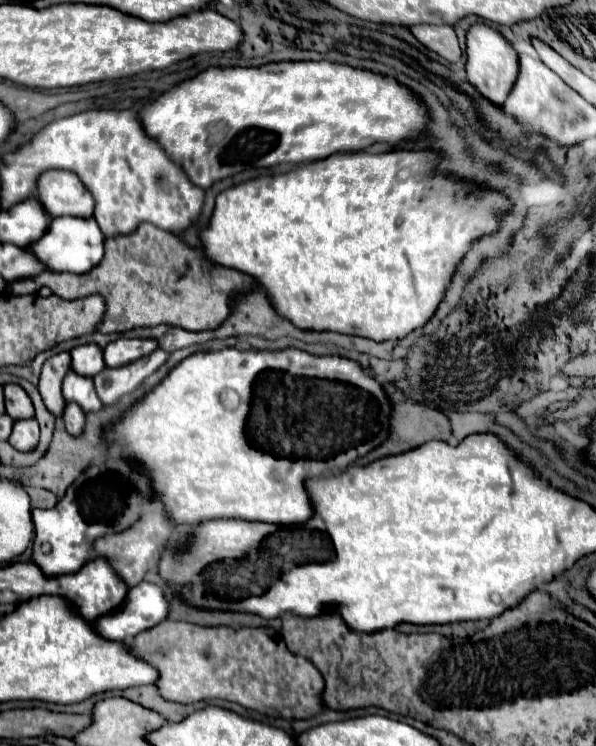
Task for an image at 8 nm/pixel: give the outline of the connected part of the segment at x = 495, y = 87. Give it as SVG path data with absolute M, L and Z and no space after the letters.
M478 22L474 24L470 30L468 30L468 62L466 62L466 74L468 74L468 80L478 86L478 90L490 98L492 102L496 104L502 104L514 82L518 80L518 52L514 50L514 46L490 24L484 24L484 22Z

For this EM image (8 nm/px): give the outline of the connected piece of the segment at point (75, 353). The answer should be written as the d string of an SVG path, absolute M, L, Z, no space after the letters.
M86 344L86 346L78 346L74 350L70 350L72 356L72 364L70 368L80 374L80 376L88 376L94 378L98 372L104 370L104 360L102 360L102 348L96 344Z

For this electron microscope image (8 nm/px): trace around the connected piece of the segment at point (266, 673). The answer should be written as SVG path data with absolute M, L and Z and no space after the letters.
M164 620L162 624L140 632L134 640L128 642L132 652L146 662L154 664L160 672L160 680L156 686L166 700L190 704L200 700L224 698L230 702L238 702L246 708L258 710L268 716L280 718L312 718L324 710L322 692L324 692L324 678L316 670L314 664L304 664L302 656L292 654L282 638L272 638L266 628L230 628L230 626L198 626L188 622L172 622Z

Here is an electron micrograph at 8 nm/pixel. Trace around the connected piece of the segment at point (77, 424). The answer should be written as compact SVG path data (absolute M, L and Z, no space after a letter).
M66 404L66 410L64 410L64 426L66 430L72 434L72 436L80 436L82 430L84 430L84 424L86 424L86 416L82 412L82 408L78 408L78 404Z

